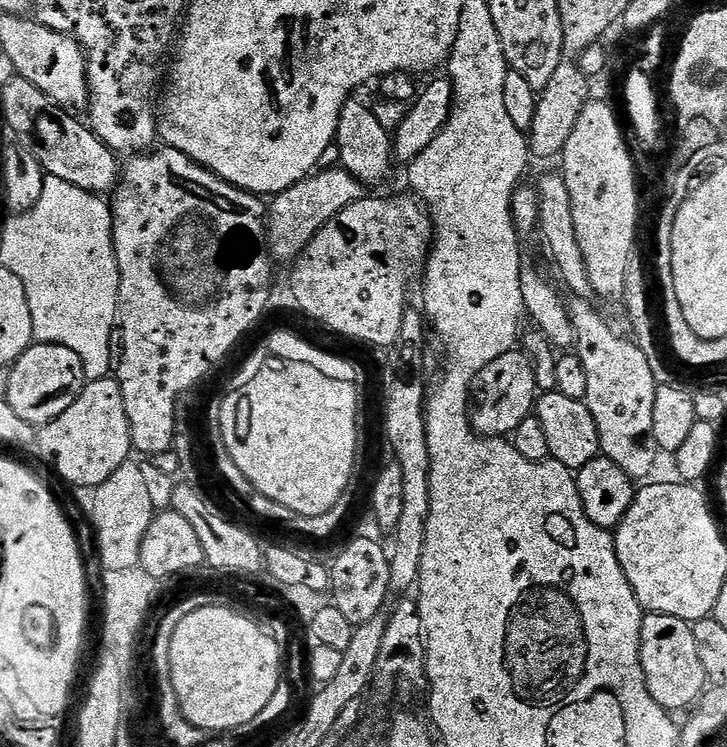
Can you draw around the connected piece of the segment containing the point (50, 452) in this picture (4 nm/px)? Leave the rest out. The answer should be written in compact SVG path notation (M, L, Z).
M115 378L106 380L90 380L85 383L82 394L66 410L66 414L58 414L38 432L38 449L40 456L68 484L77 484L80 488L95 490L118 466L122 466L133 455L132 439L130 438L130 422L126 418L126 402L122 402L120 383Z

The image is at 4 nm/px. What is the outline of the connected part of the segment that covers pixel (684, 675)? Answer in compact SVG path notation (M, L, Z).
M657 612L645 615L640 639L640 661L650 698L654 698L658 706L669 710L691 709L706 691L702 661L698 658L689 621Z

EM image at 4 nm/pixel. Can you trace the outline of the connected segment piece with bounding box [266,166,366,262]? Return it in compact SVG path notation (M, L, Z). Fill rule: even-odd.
M334 166L309 174L305 180L300 180L294 186L290 186L285 192L279 194L271 201L270 207L266 212L266 248L273 261L288 260L295 262L304 253L304 248L330 222L330 218L337 216L346 206L354 202L365 199L366 188L360 183L358 178L352 177L346 169L341 166Z

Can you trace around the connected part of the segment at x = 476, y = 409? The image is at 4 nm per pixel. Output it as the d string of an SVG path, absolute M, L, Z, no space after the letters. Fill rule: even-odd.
M513 350L490 362L490 366L483 368L474 378L468 402L468 419L479 436L508 438L518 430L518 426L522 426L526 417L533 415L537 399L532 359L523 350Z

